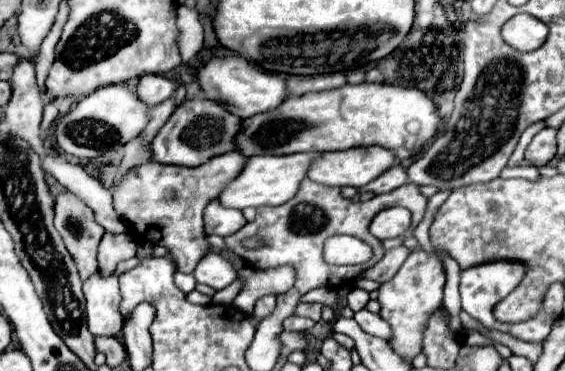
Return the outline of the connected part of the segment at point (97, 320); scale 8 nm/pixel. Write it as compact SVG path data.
M100 269L96 275L90 275L84 281L84 297L86 297L86 313L88 327L94 335L118 337L122 331L122 315L120 315L120 273L102 275Z

